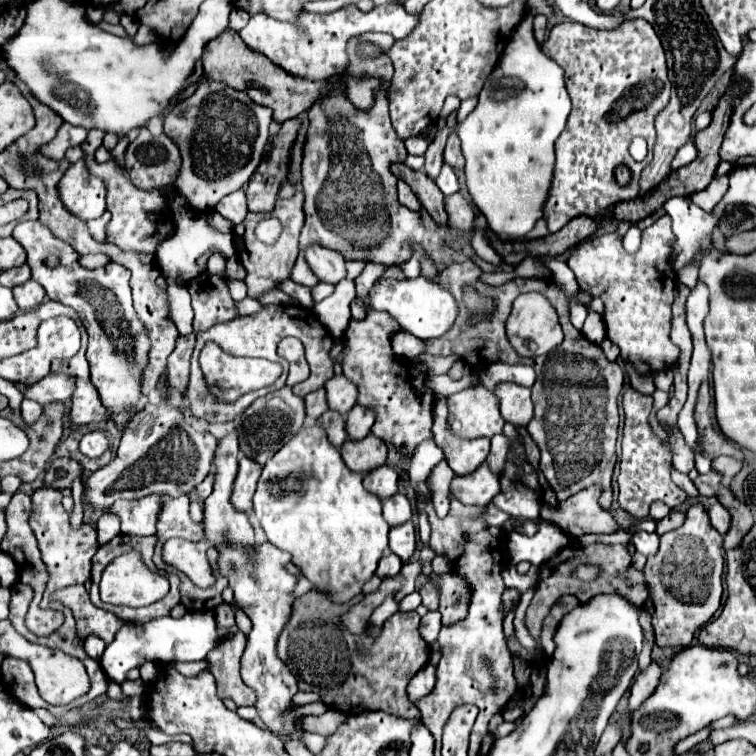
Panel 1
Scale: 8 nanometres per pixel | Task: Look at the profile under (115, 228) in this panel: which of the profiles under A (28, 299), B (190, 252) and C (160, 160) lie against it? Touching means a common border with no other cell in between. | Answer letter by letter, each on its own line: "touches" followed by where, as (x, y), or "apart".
A: apart
B: touches (170, 235)
C: touches (133, 183)

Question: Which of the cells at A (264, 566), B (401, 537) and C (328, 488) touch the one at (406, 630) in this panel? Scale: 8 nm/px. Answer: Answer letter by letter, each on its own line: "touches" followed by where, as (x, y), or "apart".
A: touches (277, 652)
B: apart
C: touches (333, 600)

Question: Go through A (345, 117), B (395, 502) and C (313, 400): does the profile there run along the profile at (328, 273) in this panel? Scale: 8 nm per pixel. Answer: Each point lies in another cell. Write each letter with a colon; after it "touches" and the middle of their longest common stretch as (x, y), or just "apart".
A: touches (326, 248)
B: apart
C: apart

